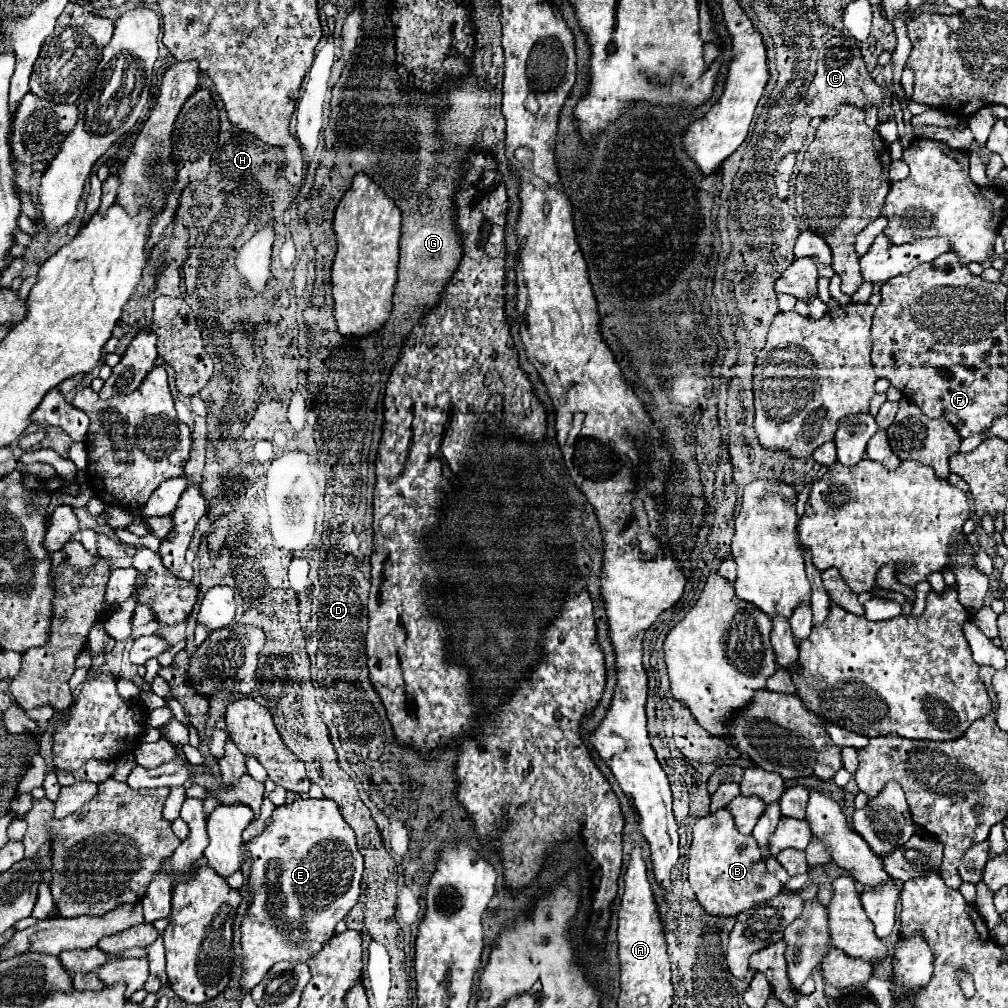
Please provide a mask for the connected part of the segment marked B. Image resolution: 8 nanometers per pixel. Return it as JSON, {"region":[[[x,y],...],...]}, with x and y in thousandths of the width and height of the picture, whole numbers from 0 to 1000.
{"region":[[[717,801],[711,807],[705,807],[701,811],[695,811],[688,820],[688,834],[684,844],[684,856],[682,856],[682,872],[691,888],[691,894],[699,900],[705,908],[733,908],[735,904],[747,900],[753,894],[763,894],[767,888],[775,884],[773,872],[765,872],[763,864],[759,862],[759,856],[755,854],[755,846],[751,840],[751,834],[743,828],[735,828],[727,816],[727,809],[721,801]]]}

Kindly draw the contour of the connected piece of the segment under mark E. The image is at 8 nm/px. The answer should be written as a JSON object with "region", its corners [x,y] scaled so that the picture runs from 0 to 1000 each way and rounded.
{"region":[[[293,793],[293,797],[289,799],[277,799],[273,801],[271,809],[269,809],[269,816],[263,818],[263,824],[255,830],[251,830],[249,834],[243,836],[243,844],[249,850],[249,866],[247,866],[247,884],[249,884],[249,898],[245,902],[245,908],[241,910],[239,916],[239,943],[241,943],[241,953],[239,953],[239,985],[247,985],[257,971],[263,969],[263,965],[277,953],[287,953],[287,955],[305,955],[316,941],[320,941],[322,936],[326,936],[332,928],[332,918],[336,914],[340,914],[344,910],[344,906],[348,904],[348,900],[354,896],[356,886],[358,886],[358,872],[360,872],[360,848],[354,840],[354,832],[352,832],[352,824],[344,818],[344,814],[340,813],[336,799],[330,793]]]}

